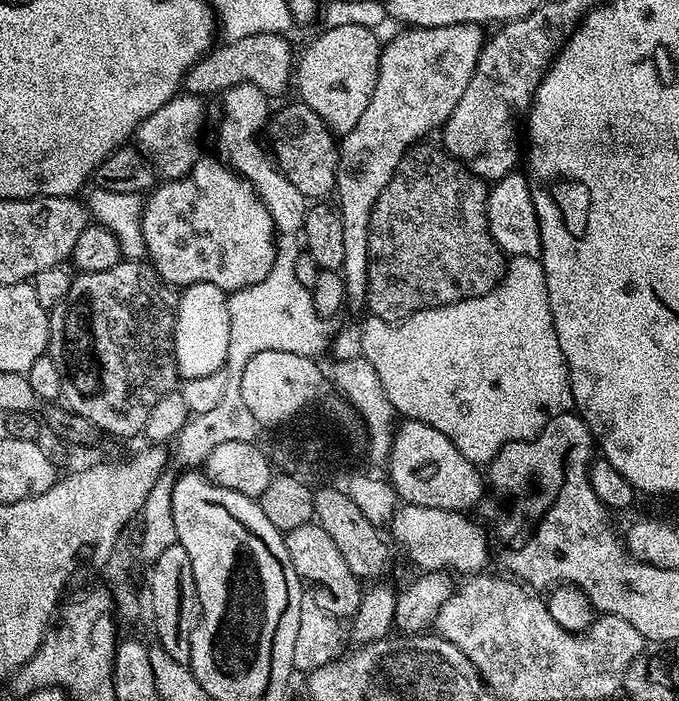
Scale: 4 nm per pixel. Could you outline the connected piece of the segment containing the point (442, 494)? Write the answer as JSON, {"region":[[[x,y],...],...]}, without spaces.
{"region":[[[405,419],[397,427],[386,467],[387,479],[404,504],[467,513],[479,505],[486,492],[481,469],[466,459],[446,434],[417,420]]]}

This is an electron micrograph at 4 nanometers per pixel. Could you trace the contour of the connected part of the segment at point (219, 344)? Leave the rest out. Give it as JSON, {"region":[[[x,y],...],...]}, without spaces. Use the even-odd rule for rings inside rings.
{"region":[[[210,282],[187,285],[181,292],[184,293],[174,307],[172,330],[176,370],[184,380],[206,378],[206,374],[219,372],[226,365],[226,354],[230,350],[229,293]]]}

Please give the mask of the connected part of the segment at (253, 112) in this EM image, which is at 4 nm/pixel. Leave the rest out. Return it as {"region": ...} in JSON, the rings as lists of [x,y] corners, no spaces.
{"region":[[[239,84],[227,89],[223,93],[222,99],[224,99],[224,117],[220,120],[221,154],[219,153],[219,155],[222,157],[223,163],[251,184],[252,189],[256,191],[257,196],[266,206],[277,233],[299,233],[303,229],[310,200],[309,197],[302,194],[302,190],[298,190],[298,186],[294,186],[294,182],[287,180],[262,139],[262,133],[270,120],[269,97],[254,86]]]}

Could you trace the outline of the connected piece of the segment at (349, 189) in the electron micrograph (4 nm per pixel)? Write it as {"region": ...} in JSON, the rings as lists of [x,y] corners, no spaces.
{"region":[[[455,24],[437,28],[409,27],[400,31],[404,32],[398,33],[389,44],[387,41],[380,49],[378,82],[374,86],[370,106],[366,106],[362,118],[358,118],[354,130],[343,136],[338,144],[340,157],[336,171],[334,200],[340,209],[342,242],[346,245],[342,275],[344,299],[349,309],[351,307],[363,309],[368,299],[370,214],[374,210],[374,202],[378,202],[378,194],[386,190],[386,182],[394,178],[394,170],[398,170],[398,162],[402,162],[408,149],[417,142],[423,141],[427,137],[424,135],[431,128],[439,129],[450,118],[454,106],[458,106],[462,94],[466,94],[466,86],[470,86],[470,78],[474,74],[480,52],[486,43],[485,29],[478,24]]]}

